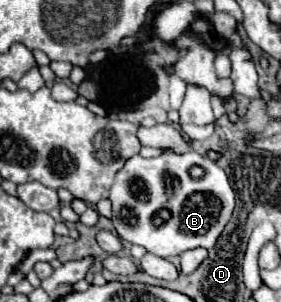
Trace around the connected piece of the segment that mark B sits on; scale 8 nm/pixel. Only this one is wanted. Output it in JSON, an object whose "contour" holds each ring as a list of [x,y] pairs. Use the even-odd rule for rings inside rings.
{"contour":[[[188,150],[184,154],[164,152],[156,158],[142,158],[140,154],[134,154],[132,158],[126,160],[124,168],[116,174],[114,186],[110,190],[112,212],[114,212],[112,224],[122,240],[144,246],[148,252],[152,252],[160,258],[170,258],[170,256],[178,256],[192,248],[212,248],[214,242],[218,240],[220,232],[224,230],[226,222],[232,216],[234,202],[236,202],[234,198],[236,198],[236,194],[230,188],[230,182],[228,182],[228,176],[224,174],[224,170],[218,168],[210,158],[200,156],[196,150]],[[192,166],[200,166],[204,170],[204,176],[194,180],[190,176]],[[160,210],[168,210],[170,218],[158,226]]]}

